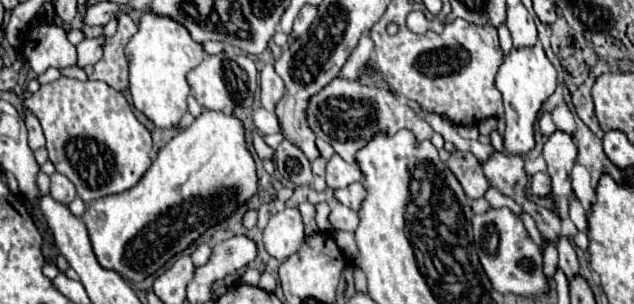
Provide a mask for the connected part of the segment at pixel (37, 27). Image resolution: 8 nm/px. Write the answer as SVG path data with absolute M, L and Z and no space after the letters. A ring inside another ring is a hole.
M31 22L22 38L21 48L25 62L36 74L42 74L50 66L66 68L76 64L76 48L56 24Z

